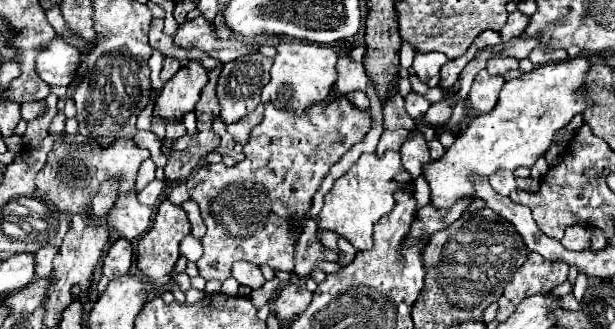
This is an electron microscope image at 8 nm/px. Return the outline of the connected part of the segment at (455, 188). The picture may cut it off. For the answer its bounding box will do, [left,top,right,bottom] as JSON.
[424,56,592,210]

